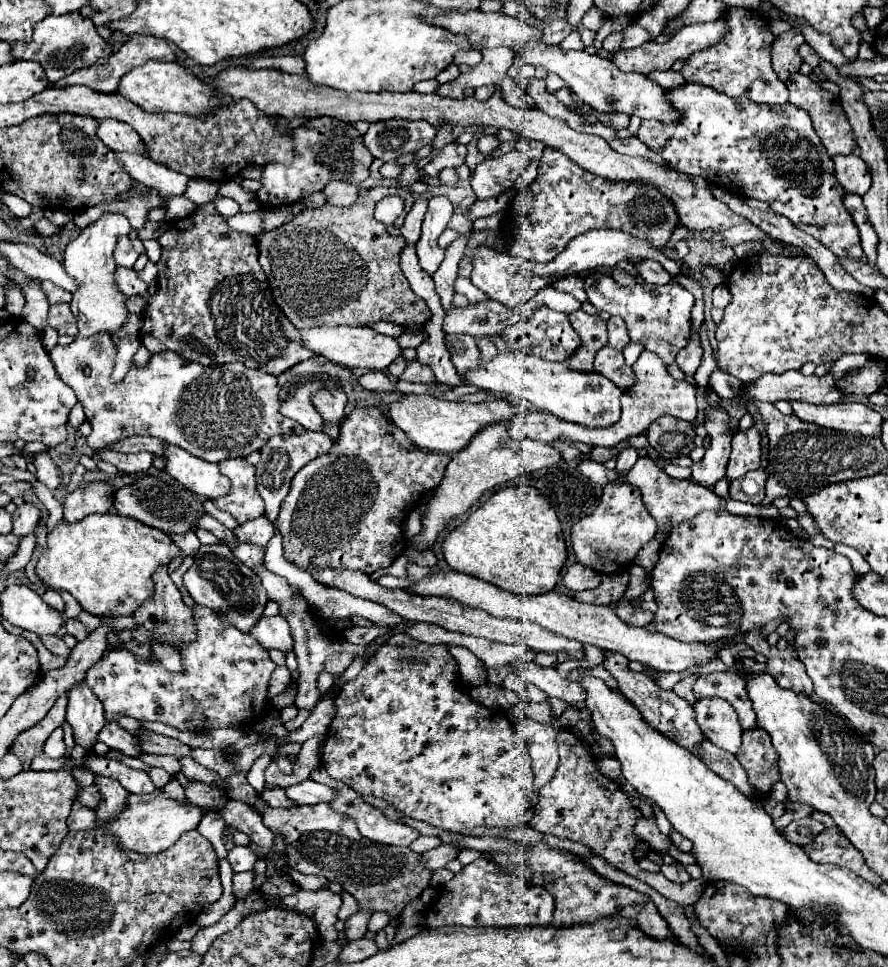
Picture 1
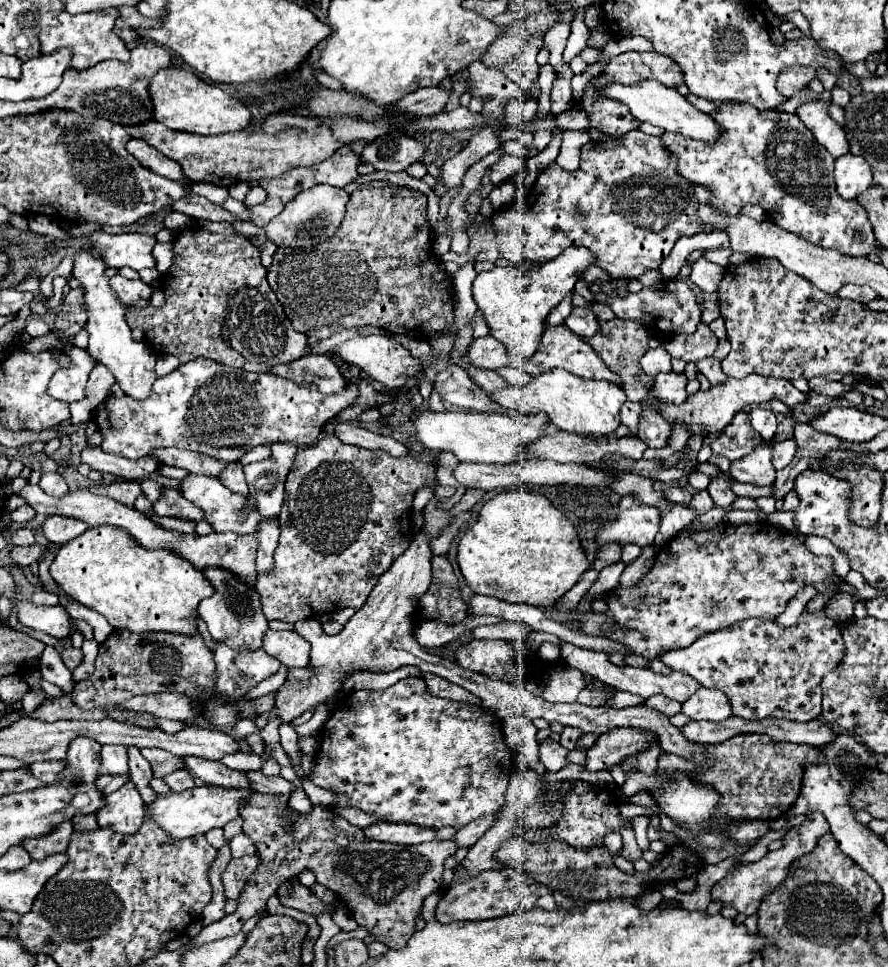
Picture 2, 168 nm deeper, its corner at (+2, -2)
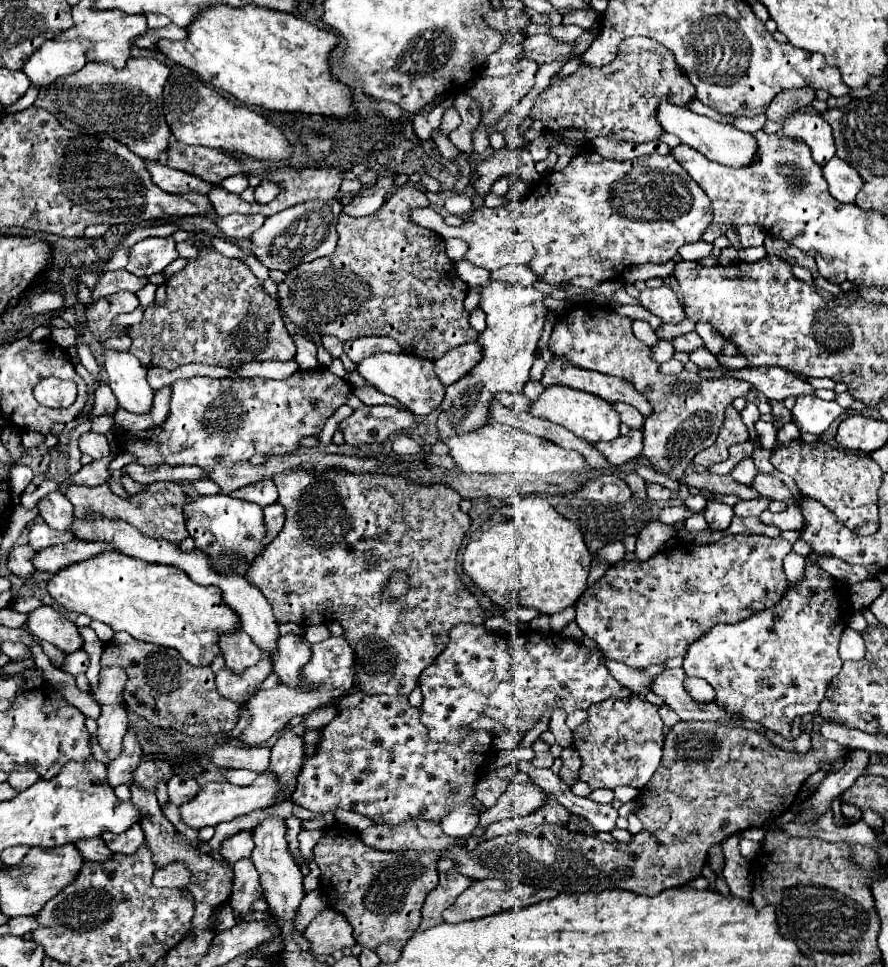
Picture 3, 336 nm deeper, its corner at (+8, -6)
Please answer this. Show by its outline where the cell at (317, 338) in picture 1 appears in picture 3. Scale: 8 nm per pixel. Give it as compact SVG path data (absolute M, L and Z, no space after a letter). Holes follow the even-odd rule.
M380 353L358 363L358 373L384 395L394 397L416 417L426 417L436 411L444 399L444 385L436 379L434 365L408 353Z

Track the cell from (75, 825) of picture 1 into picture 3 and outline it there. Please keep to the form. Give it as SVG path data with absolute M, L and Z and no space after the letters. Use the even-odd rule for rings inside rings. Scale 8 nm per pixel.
M84 839L84 843L76 843L76 847L90 861L104 863L104 861L108 861L108 859L114 857L112 851L108 851L108 847L106 847L106 843L102 839Z

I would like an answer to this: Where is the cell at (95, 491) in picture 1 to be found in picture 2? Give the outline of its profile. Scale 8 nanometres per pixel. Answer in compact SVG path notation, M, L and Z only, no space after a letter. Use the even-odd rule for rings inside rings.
M52 515L44 523L46 539L52 541L52 543L58 543L58 545L82 535L86 529L88 529L88 525L84 521L72 519L72 517L64 517L64 515Z

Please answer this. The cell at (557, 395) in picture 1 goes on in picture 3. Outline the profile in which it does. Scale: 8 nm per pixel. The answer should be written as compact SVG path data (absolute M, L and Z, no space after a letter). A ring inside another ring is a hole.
M548 387L538 401L532 403L530 413L534 417L544 417L556 425L566 427L580 439L586 439L588 443L598 443L598 441L612 441L620 435L620 417L612 411L612 405L596 395L588 395L576 389L568 387Z

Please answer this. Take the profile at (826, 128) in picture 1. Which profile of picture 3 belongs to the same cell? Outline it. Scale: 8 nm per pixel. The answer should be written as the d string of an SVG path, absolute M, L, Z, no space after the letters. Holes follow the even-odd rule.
M798 113L790 117L778 131L784 139L798 139L806 143L818 165L826 165L834 157L834 137L832 127L814 113Z

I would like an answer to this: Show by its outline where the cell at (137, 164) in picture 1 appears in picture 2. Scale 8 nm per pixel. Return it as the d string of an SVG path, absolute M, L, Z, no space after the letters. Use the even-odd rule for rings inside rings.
M182 183L184 187L188 187L188 193L190 193L190 199L180 199L180 201L174 201L174 205L170 205L172 211L180 211L184 215L190 215L194 219L208 219L208 221L236 221L236 217L232 217L226 209L210 203L208 199L196 195L192 189L190 189L190 183Z

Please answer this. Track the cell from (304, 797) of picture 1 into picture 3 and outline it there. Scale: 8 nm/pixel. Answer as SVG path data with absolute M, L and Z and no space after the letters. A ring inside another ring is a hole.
M226 769L224 771L224 779L228 783L234 783L234 785L248 785L256 779L256 773L254 771L244 771L244 769Z

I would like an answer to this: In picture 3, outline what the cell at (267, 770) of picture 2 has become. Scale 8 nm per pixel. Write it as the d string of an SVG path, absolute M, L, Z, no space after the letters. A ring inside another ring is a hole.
M334 705L315 710L306 720L305 729L312 730L325 727L336 716L337 711L337 707Z

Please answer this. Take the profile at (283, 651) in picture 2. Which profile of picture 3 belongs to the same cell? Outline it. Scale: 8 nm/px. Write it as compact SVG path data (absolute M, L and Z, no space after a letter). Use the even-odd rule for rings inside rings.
M284 635L278 641L278 653L274 657L274 673L286 687L308 691L302 681L302 667L310 661L310 643L298 635Z

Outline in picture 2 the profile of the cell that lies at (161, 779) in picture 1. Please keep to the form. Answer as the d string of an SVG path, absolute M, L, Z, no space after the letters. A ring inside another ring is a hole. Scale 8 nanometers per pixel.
M178 769L178 771L170 773L170 775L166 775L166 777L164 777L164 783L166 783L172 791L184 791L184 789L194 787L194 781L192 781L192 777L190 777L190 773L188 773L186 769Z

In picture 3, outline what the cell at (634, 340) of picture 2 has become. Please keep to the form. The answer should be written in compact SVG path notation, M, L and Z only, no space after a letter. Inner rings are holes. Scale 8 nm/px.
M578 303L568 307L554 325L550 351L578 369L592 369L630 381L652 403L654 413L644 423L644 447L640 455L648 459L658 473L672 481L682 479L696 453L716 443L718 431L724 423L724 409L736 397L744 397L752 387L750 383L732 377L706 379L690 371L680 375L662 375L660 363L650 359L652 349L634 337L632 319L596 303Z

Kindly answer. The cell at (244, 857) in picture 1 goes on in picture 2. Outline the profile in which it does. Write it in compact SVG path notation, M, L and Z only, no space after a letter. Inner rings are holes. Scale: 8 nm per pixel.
M244 833L236 835L232 841L230 841L230 849L232 849L232 857L234 859L240 859L244 855L256 855L256 847L252 843L252 839Z

